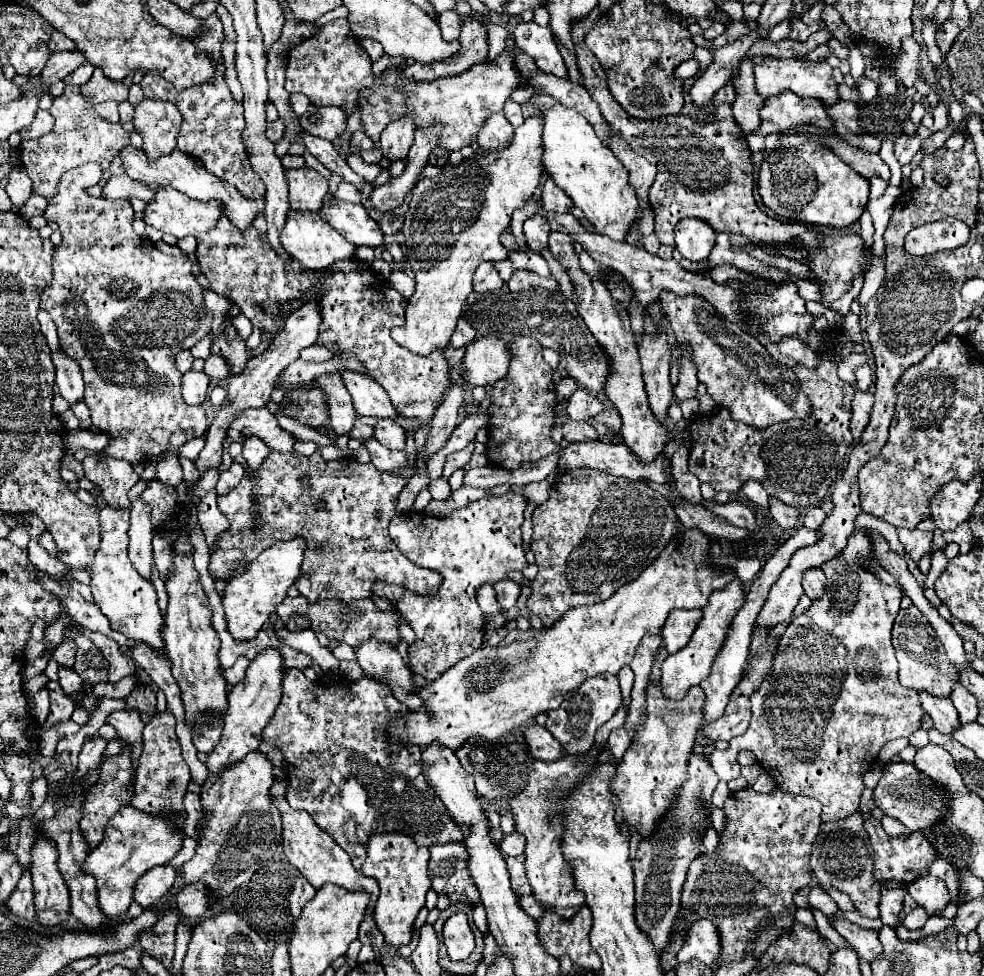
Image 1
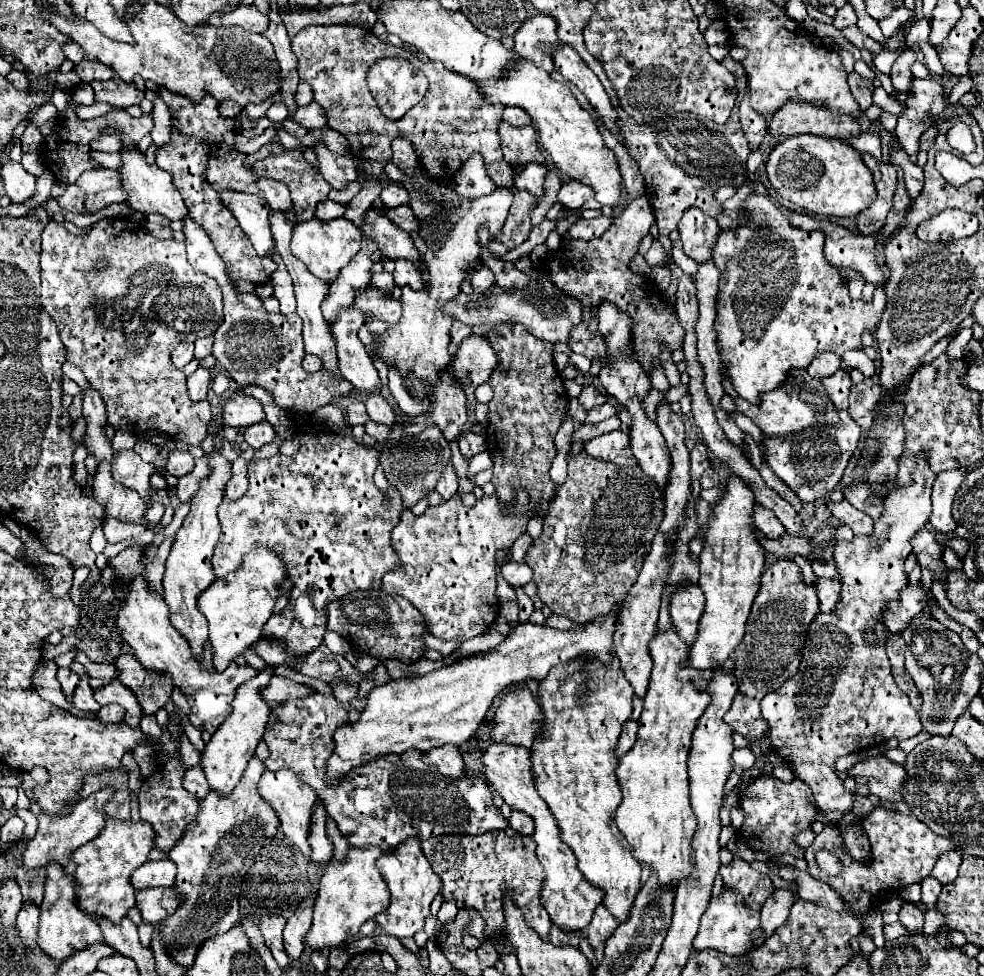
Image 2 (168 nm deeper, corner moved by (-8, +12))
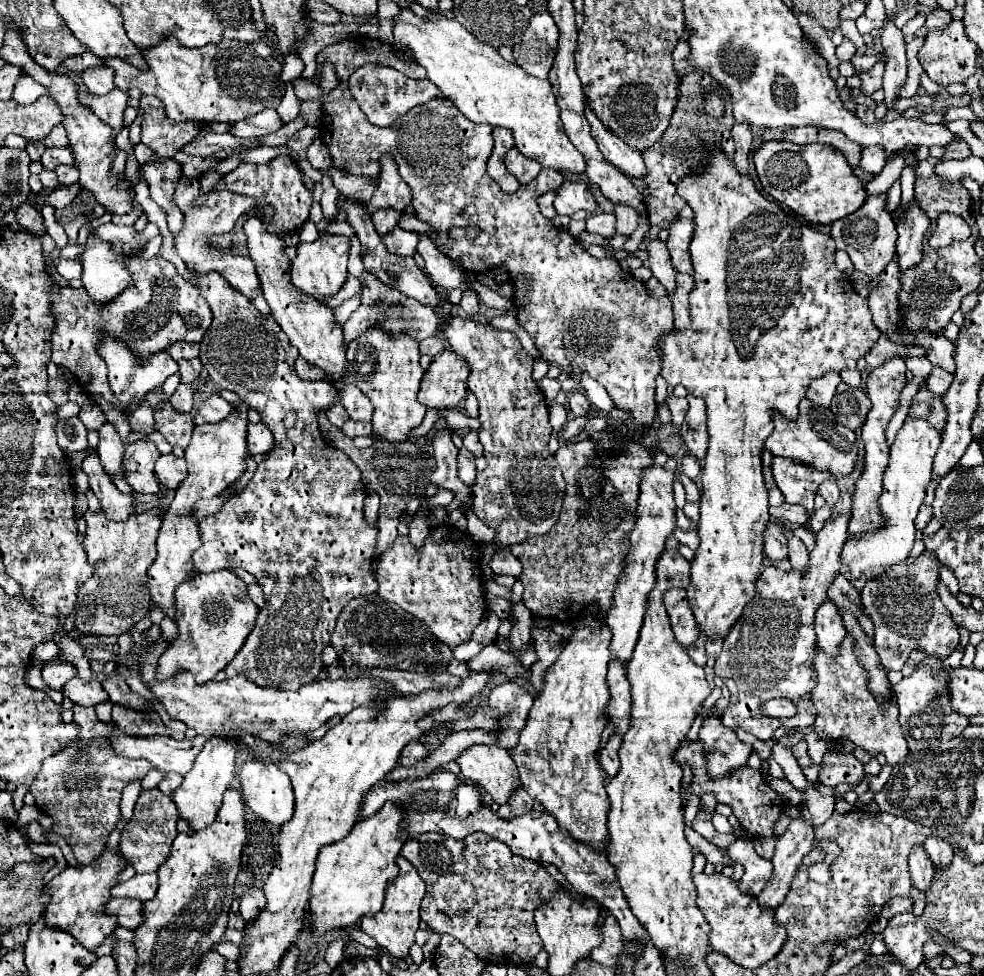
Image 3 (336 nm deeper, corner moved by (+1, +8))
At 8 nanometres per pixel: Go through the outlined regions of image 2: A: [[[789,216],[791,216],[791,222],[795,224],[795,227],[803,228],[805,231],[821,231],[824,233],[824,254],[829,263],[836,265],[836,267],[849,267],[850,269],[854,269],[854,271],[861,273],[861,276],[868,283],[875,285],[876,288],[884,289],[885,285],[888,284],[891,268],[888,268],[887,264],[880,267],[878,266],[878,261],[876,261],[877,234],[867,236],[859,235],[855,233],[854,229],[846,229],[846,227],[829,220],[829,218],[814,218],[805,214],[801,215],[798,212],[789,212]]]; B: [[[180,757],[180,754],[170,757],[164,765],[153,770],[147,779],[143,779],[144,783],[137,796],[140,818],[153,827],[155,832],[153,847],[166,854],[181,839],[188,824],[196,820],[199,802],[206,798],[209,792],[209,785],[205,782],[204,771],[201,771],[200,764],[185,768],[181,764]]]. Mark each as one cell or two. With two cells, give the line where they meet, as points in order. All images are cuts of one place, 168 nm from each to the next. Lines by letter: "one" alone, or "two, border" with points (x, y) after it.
A: one
B: two, border (187, 768), (183, 774), (181, 785), (199, 801)

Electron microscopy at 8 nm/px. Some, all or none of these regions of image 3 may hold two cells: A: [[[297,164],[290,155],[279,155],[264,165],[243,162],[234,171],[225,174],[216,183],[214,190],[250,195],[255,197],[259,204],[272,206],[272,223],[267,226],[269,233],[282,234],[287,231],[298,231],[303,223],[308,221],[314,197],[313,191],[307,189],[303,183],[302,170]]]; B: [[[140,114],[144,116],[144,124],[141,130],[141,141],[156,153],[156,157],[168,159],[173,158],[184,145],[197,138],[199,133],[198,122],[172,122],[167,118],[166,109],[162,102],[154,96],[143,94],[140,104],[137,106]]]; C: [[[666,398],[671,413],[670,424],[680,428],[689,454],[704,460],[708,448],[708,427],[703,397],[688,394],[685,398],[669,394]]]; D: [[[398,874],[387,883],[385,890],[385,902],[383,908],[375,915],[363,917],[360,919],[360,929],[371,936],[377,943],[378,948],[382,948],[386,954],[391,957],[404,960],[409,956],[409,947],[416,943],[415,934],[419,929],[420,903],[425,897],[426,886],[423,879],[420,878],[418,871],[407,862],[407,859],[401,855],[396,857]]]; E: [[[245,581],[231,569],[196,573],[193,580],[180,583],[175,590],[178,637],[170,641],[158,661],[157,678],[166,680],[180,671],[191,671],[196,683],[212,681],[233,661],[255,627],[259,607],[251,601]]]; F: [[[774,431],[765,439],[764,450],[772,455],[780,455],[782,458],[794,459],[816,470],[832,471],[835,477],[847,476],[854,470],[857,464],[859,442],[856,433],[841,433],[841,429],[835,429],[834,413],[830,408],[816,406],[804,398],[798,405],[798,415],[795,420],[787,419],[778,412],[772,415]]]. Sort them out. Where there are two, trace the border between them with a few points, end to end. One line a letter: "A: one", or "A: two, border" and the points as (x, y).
A: one
B: one
C: two, border (686, 397), (688, 409), (680, 428)
D: one
E: one
F: one

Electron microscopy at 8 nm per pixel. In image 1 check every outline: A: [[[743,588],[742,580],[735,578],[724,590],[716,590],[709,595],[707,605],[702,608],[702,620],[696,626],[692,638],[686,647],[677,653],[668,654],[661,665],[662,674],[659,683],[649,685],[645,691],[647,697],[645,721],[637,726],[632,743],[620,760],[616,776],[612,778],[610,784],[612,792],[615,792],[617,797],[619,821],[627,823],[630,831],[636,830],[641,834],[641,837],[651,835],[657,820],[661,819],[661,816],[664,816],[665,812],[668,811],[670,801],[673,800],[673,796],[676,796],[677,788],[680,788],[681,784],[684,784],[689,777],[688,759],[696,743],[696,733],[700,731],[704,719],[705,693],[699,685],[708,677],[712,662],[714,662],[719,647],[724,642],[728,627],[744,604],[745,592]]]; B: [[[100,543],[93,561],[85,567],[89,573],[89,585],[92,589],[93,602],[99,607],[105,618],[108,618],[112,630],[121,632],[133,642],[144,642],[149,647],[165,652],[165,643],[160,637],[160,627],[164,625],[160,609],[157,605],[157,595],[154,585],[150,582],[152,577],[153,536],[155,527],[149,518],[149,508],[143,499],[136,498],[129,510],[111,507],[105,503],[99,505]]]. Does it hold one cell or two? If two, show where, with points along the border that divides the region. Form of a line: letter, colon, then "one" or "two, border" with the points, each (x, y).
A: two, border (658, 684), (660, 693), (665, 698), (673, 700), (682, 699), (694, 685), (698, 686)
B: two, border (129, 510), (127, 557), (133, 568), (149, 582)

